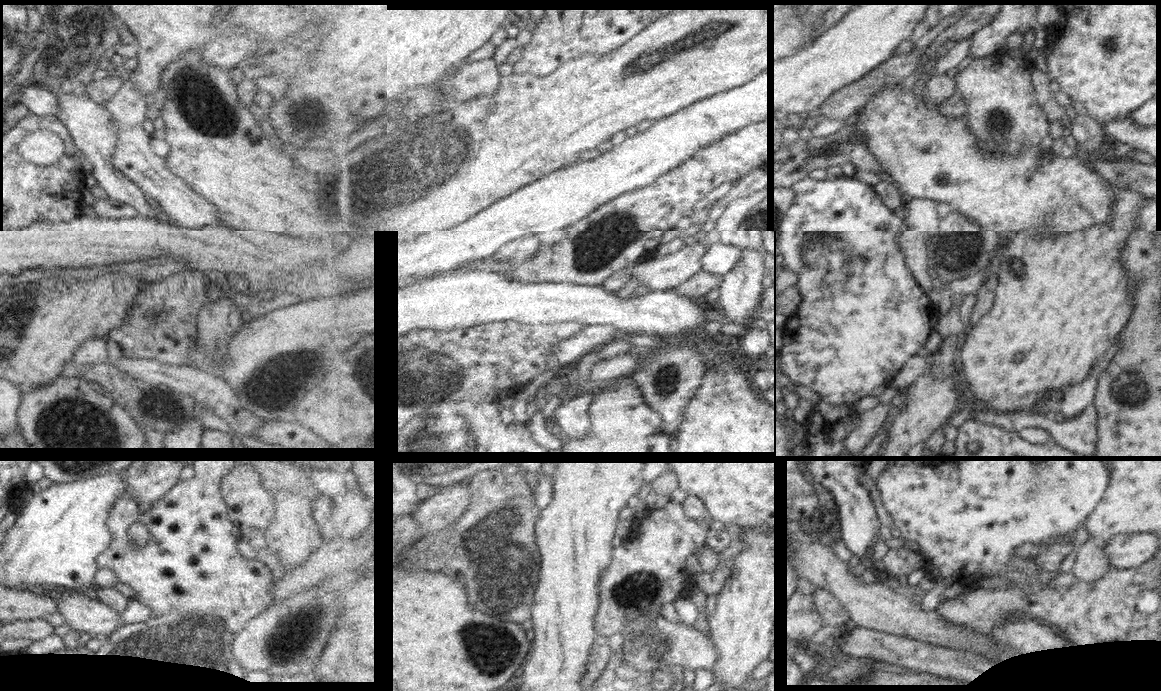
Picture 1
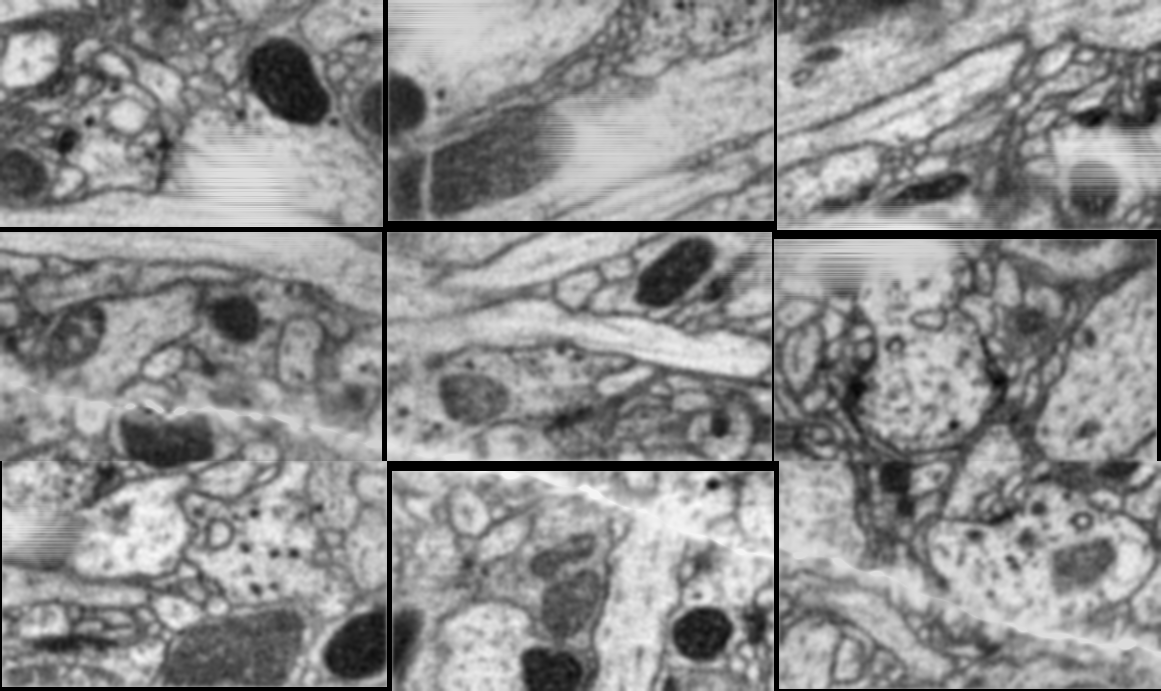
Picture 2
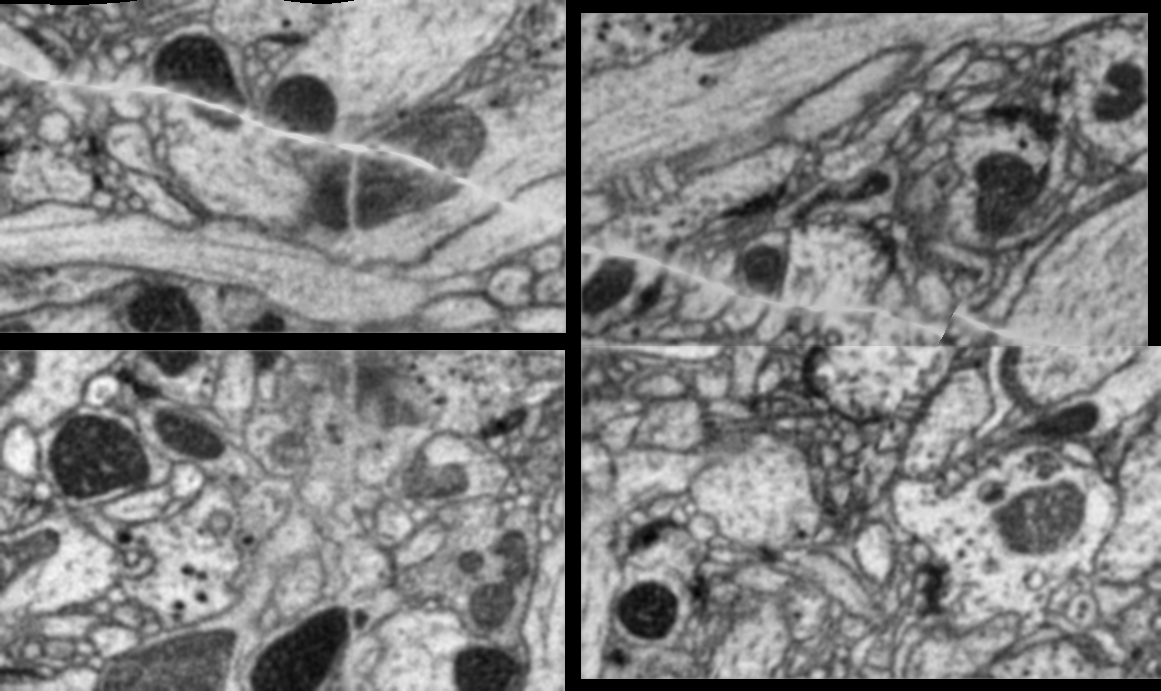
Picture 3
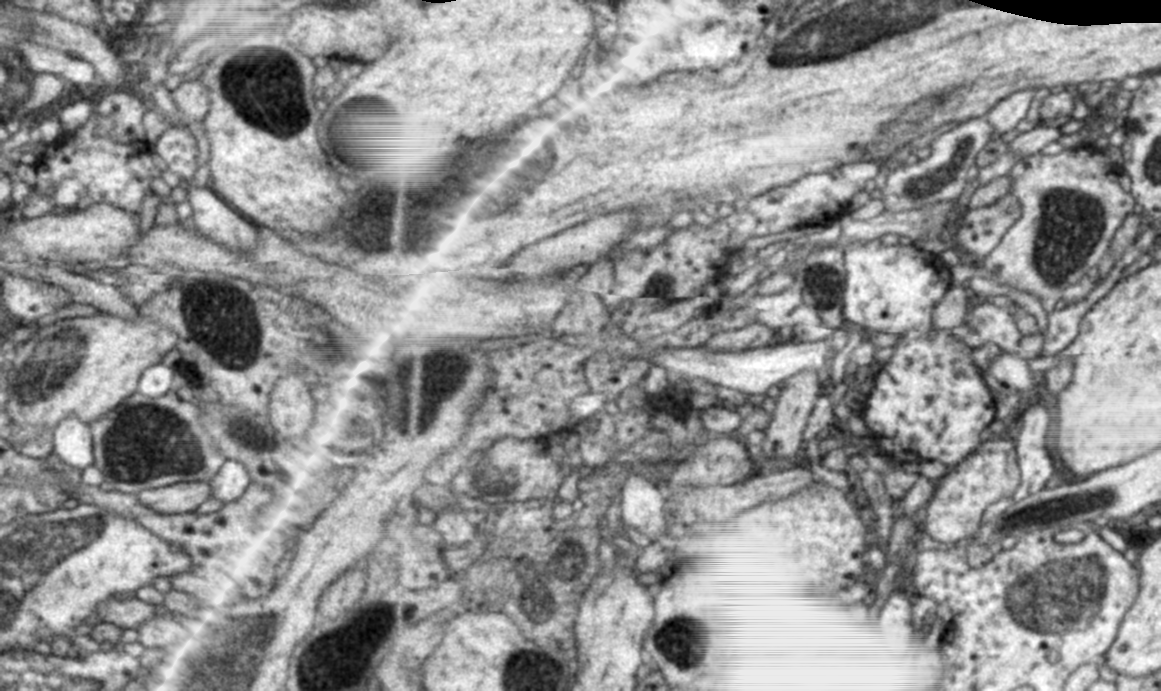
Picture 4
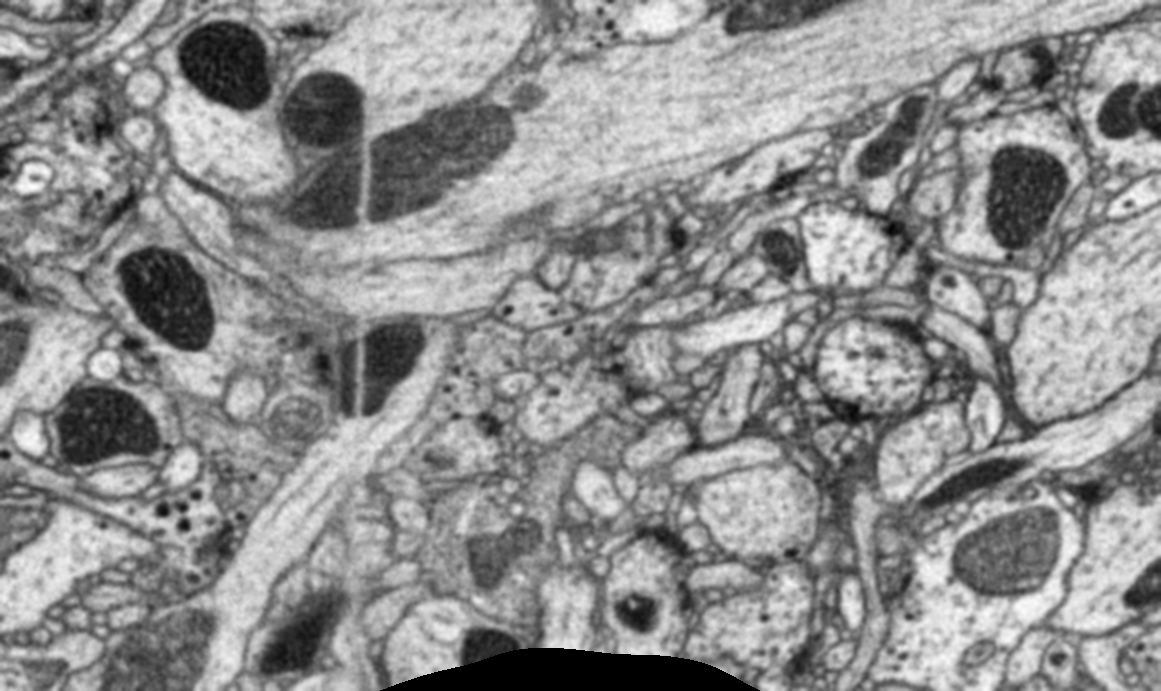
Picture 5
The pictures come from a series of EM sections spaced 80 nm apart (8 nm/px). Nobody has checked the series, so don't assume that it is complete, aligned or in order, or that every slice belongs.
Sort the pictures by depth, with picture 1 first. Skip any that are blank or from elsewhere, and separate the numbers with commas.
1, 2, 3, 4, 5

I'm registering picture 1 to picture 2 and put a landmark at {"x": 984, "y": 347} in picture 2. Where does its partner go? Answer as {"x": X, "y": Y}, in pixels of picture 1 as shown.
{"x": 914, "y": 280}

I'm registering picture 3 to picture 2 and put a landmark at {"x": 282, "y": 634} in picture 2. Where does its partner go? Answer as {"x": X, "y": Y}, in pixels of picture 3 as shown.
{"x": 212, "y": 657}

